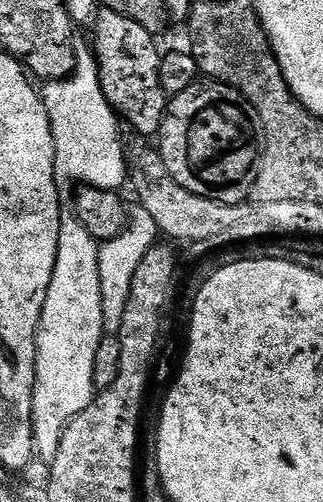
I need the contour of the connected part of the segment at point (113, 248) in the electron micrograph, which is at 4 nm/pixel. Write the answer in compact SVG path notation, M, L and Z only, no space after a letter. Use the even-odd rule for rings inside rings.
M141 204L129 207L126 231L112 240L101 243L100 256L100 296L102 297L102 328L107 335L117 335L124 320L124 308L128 308L128 296L132 292L132 276L140 268L140 260L159 241L158 225L152 215Z

